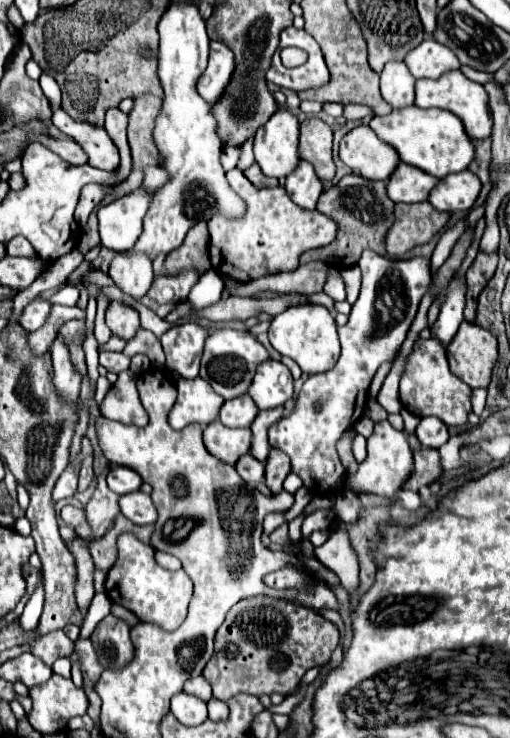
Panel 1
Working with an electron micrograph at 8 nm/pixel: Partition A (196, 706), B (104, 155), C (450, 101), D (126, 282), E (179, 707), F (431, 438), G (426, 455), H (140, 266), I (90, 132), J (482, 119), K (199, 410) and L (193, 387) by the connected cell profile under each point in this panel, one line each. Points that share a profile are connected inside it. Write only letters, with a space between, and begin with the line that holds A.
A E
B I
C J
D H
F
G
K L

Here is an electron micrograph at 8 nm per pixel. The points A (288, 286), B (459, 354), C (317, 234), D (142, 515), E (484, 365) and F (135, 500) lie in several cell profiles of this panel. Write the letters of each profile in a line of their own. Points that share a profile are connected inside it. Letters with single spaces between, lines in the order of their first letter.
A
B E
C
D F

